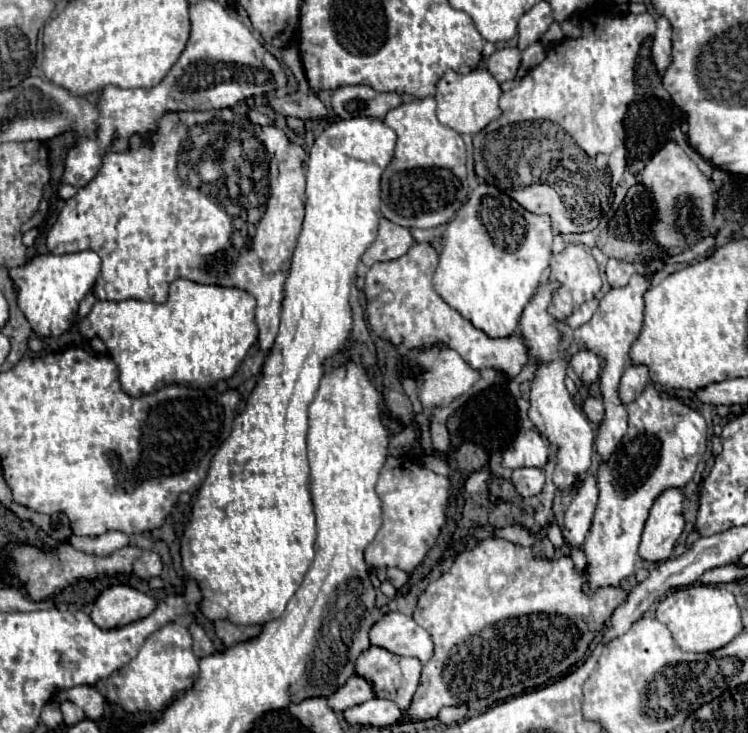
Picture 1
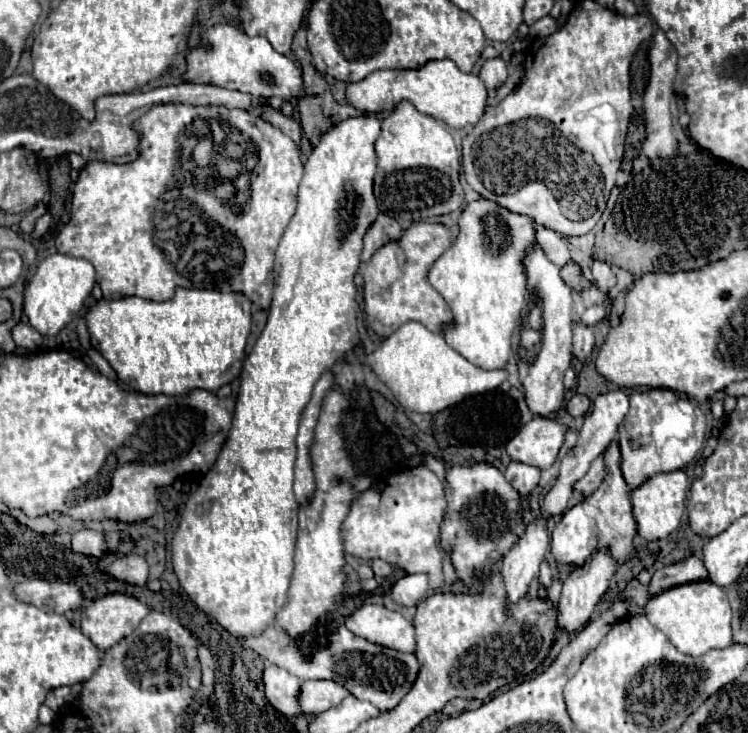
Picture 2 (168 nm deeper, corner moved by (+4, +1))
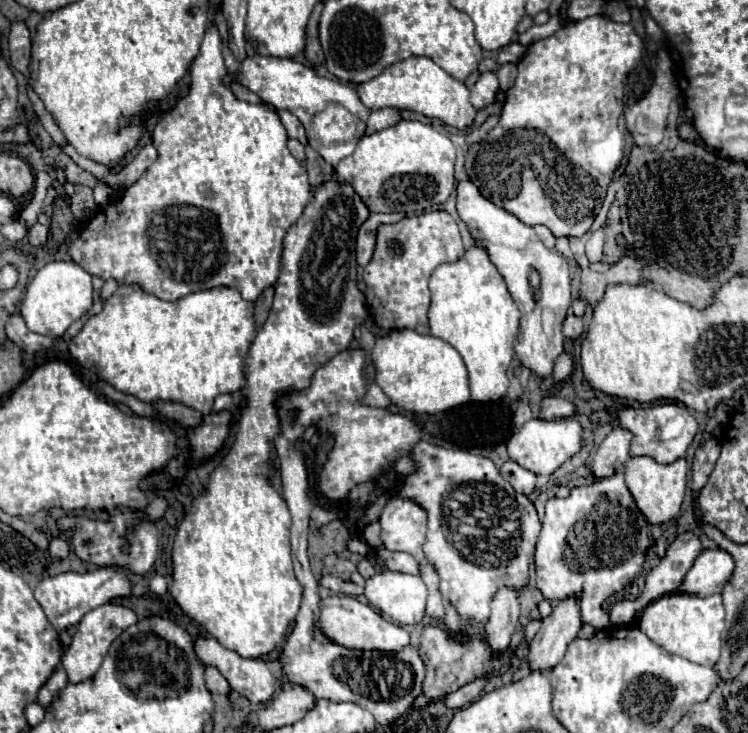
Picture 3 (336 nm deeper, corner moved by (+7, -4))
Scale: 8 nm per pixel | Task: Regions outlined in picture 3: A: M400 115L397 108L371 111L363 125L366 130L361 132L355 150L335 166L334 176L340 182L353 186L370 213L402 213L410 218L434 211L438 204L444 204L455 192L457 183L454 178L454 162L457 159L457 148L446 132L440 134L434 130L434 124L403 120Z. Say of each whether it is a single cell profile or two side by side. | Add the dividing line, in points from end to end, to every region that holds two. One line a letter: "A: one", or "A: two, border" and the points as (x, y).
A: two, border (401, 119), (387, 127), (361, 136)

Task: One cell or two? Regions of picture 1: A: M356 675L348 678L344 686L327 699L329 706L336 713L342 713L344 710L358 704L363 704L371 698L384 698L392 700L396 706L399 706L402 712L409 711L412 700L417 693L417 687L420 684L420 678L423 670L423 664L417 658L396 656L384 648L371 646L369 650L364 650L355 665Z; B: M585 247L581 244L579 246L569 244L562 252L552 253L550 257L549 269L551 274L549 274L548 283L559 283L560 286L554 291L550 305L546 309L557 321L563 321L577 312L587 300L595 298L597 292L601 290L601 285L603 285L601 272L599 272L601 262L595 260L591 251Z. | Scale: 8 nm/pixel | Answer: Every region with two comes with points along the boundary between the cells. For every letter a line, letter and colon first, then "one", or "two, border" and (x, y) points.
A: two, border (356, 675), (362, 675), (372, 685), (375, 696)
B: one

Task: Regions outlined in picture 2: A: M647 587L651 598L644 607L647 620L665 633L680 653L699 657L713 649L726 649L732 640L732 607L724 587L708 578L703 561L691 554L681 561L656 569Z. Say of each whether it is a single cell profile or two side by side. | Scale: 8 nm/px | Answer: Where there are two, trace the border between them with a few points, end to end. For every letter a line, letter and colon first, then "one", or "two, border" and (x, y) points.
A: two, border (708, 578), (677, 584), (651, 596)

